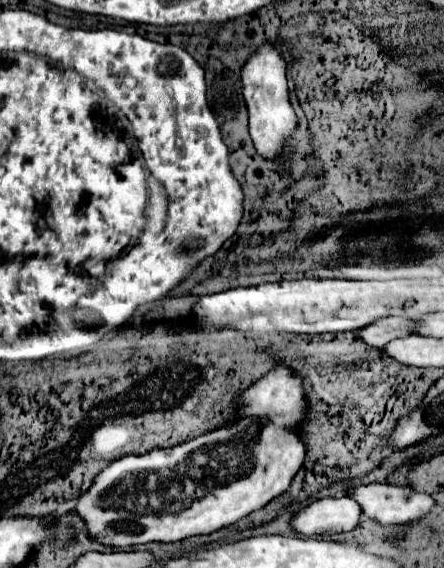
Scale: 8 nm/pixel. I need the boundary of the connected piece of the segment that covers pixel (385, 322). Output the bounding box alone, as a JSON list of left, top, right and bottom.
[355,317,411,347]

